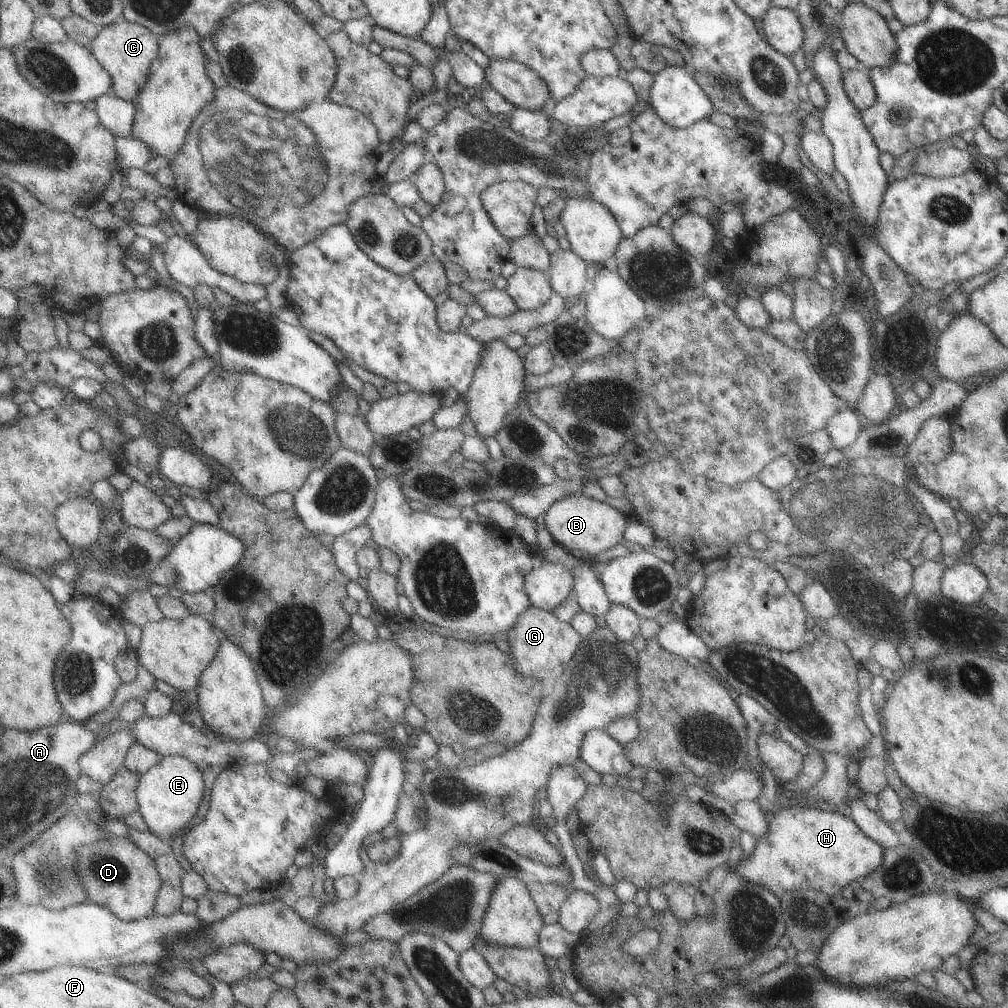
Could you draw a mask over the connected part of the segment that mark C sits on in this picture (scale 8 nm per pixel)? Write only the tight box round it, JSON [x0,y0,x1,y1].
[92,18,159,102]

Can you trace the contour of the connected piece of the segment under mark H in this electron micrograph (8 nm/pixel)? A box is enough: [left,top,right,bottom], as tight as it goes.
[733,804,884,896]

